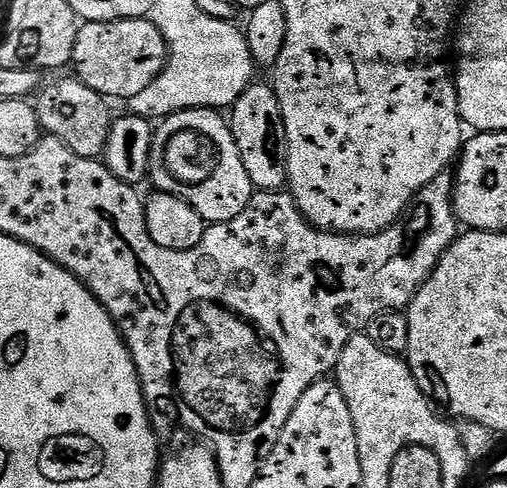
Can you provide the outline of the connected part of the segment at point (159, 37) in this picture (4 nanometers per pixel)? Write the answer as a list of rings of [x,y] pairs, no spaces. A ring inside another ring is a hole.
[[[116,19],[110,23],[82,22],[77,29],[75,49],[71,64],[76,78],[83,85],[95,89],[106,100],[122,99],[128,101],[135,93],[143,93],[151,81],[165,67],[169,47],[165,44],[163,33],[154,25],[153,20]]]

